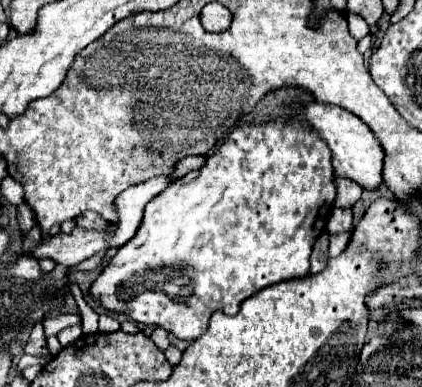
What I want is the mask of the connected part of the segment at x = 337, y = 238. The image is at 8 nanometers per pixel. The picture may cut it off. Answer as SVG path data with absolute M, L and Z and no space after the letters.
M337 233L337 235L331 235L329 237L329 255L335 257L335 255L341 255L349 243L349 233Z

